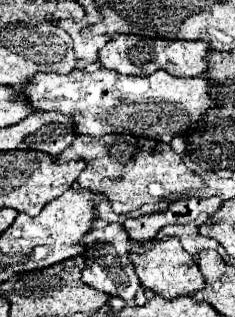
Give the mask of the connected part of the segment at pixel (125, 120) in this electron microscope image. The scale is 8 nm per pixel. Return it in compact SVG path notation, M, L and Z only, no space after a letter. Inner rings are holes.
M98 67L88 73L74 69L68 75L40 73L22 87L28 101L36 111L60 111L72 115L76 131L82 135L106 135L106 133L130 133L138 137L152 137L156 141L170 143L176 135L184 133L190 125L204 119L214 109L208 95L208 79L204 77L176 77L166 71L154 71L146 77L120 75Z

